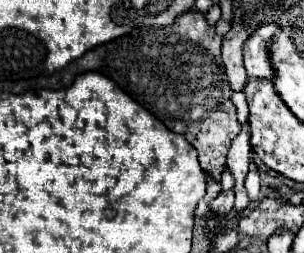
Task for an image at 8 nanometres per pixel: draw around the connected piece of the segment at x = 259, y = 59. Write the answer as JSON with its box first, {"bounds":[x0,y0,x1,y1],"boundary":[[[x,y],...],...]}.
{"bounds":[244,24,280,78],"boundary":[[[264,24],[244,42],[244,68],[250,78],[276,78],[276,70],[272,70],[272,62],[268,62],[268,42],[278,32],[280,26]]]}

